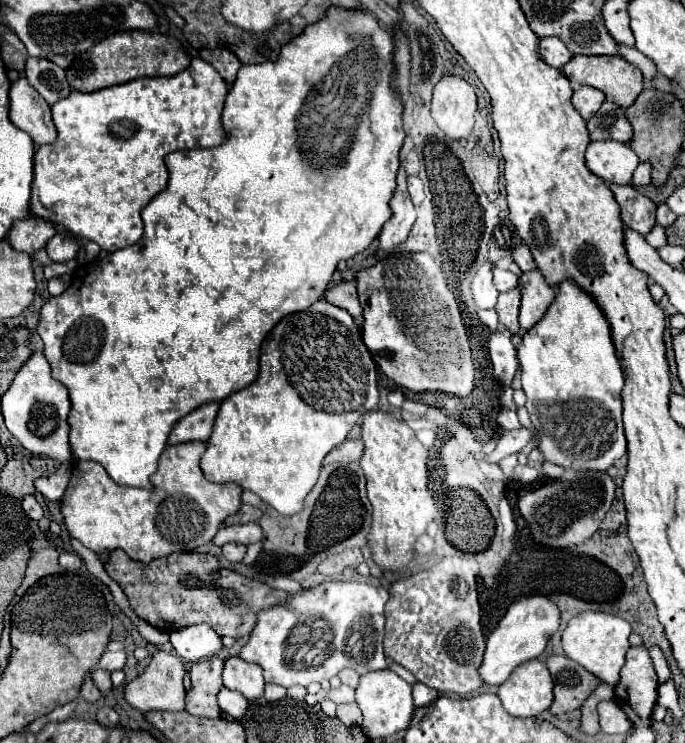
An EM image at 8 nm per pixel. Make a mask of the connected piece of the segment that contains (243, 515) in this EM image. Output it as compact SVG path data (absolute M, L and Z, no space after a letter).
M244 504L234 516L230 516L224 524L230 526L230 524L244 524L244 522L258 522L262 518L262 510L260 508L254 508L254 506L248 506Z

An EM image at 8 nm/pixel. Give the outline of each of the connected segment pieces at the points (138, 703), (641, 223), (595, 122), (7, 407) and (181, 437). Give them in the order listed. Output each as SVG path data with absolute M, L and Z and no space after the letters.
M156 650L152 656L152 662L148 664L148 668L144 670L144 674L140 674L136 680L130 680L126 684L126 700L142 710L142 712L150 712L150 710L170 710L170 712L182 712L184 710L184 664L178 656L164 652L164 650Z
M610 184L610 190L614 192L616 202L620 204L622 222L630 230L646 236L654 228L654 224L656 224L656 220L654 220L656 204L650 198L642 196L634 186Z
M606 100L600 110L588 120L588 134L590 140L630 142L632 126L624 116L624 108Z
M34 352L30 360L22 364L16 372L12 386L2 396L2 414L6 428L18 438L18 442L32 454L44 454L48 458L70 462L72 450L68 440L68 412L70 398L66 386L50 376L50 364L44 352Z
M210 402L210 404L196 408L186 418L176 422L174 430L170 432L168 444L182 444L182 442L192 442L192 440L206 442L210 438L216 414L218 414L216 402Z

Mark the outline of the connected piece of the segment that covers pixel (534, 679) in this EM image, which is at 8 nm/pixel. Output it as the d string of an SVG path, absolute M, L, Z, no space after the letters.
M530 660L514 670L500 686L498 696L512 716L538 716L552 704L552 676L544 662Z

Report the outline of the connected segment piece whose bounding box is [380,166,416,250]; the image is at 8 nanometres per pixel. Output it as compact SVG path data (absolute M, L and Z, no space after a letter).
M400 166L398 176L396 176L396 190L392 194L390 200L390 208L392 208L392 218L384 224L382 232L380 232L380 248L382 250L392 250L394 246L402 244L406 240L406 236L412 230L412 224L416 220L416 208L410 202L410 194L406 190L406 170L404 166Z

